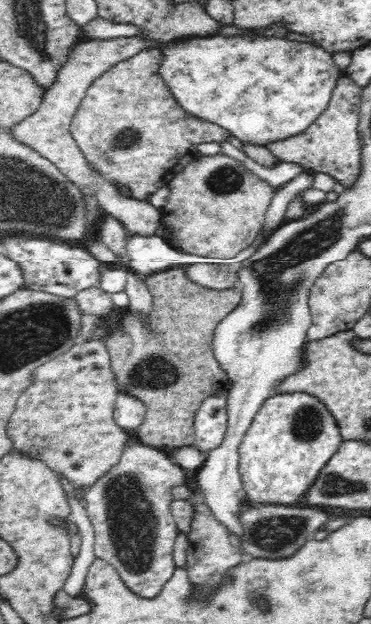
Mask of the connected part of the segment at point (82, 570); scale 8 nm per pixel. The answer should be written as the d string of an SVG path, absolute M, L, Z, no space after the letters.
M60 480L62 486L64 486L64 492L68 496L68 502L70 502L70 522L78 526L80 530L80 538L82 538L82 546L80 546L80 552L78 552L78 558L72 566L72 572L64 584L64 592L78 598L78 594L84 590L86 586L86 576L88 576L88 568L90 564L96 560L96 554L94 554L94 544L96 544L96 532L94 532L94 526L88 518L88 512L84 508L84 504L74 496L74 490L70 486L70 482L66 480Z

